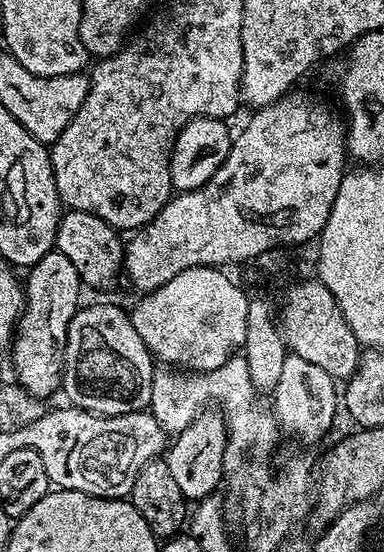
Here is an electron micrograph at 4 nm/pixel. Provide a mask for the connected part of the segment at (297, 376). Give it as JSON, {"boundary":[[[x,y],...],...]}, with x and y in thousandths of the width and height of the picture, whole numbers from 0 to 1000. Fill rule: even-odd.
{"boundary":[[[758,641],[734,656],[734,678],[724,683],[724,699],[703,712],[706,745],[732,784],[773,790],[792,804],[818,804],[839,795],[865,775],[880,746],[880,696],[839,663],[818,663],[818,656],[797,656]]]}

